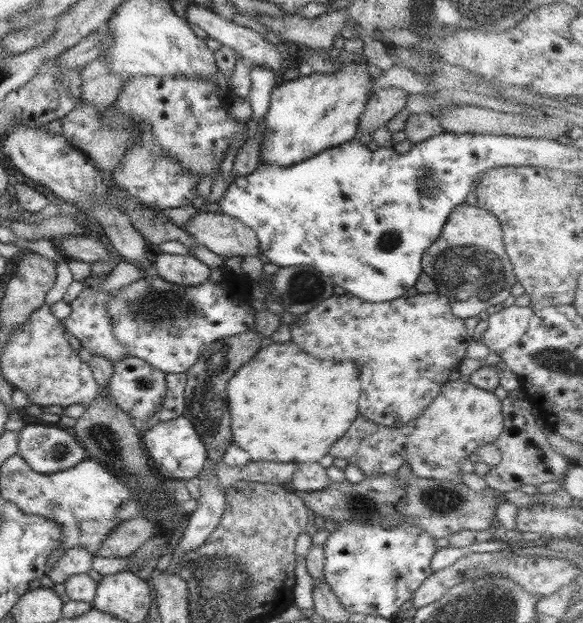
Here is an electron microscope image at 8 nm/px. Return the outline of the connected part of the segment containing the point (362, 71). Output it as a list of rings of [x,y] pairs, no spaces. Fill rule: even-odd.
[[[343,58],[339,65],[339,70],[329,74],[314,73],[294,80],[280,80],[272,90],[269,110],[264,116],[266,130],[260,164],[274,164],[282,167],[294,165],[315,157],[325,150],[343,145],[355,137],[359,129],[361,113],[374,94],[371,89],[376,74],[359,59]]]

